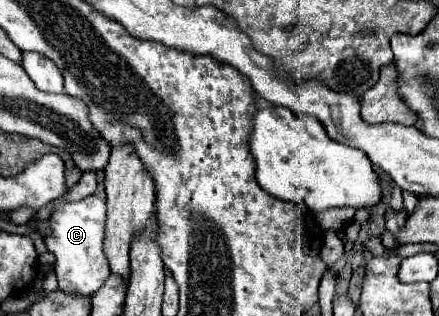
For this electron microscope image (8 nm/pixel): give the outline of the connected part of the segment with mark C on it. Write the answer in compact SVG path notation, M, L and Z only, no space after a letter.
M97 195L85 197L73 203L59 203L47 221L45 229L45 245L47 251L55 255L55 273L59 279L59 289L67 293L93 295L105 283L111 273L103 243L105 243L105 219L107 219L107 203Z

